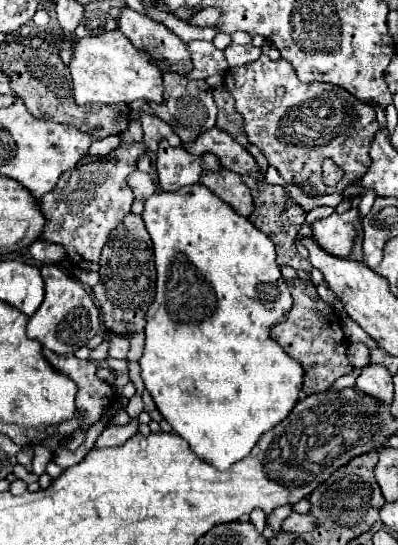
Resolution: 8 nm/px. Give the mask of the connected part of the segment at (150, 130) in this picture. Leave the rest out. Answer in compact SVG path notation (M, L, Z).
M140 114L140 122L142 122L142 128L144 128L144 146L150 152L158 150L158 142L162 138L166 138L170 142L170 146L174 146L174 148L182 146L180 138L174 134L174 130L170 130L170 126L166 126L166 122L162 122L158 116Z

